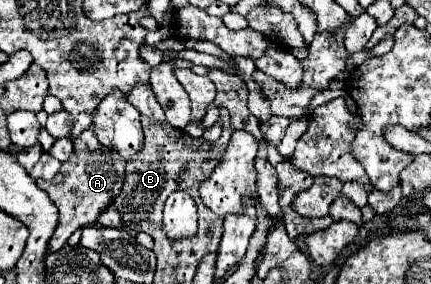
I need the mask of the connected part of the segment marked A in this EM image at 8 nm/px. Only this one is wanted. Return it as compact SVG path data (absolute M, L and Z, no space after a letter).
M87 128L73 140L73 156L61 164L61 170L51 180L37 180L37 186L45 190L51 202L59 208L59 224L51 238L51 252L63 248L69 236L85 226L97 224L97 218L113 204L121 192L125 176L125 162L115 152L103 148L93 134L93 128Z

